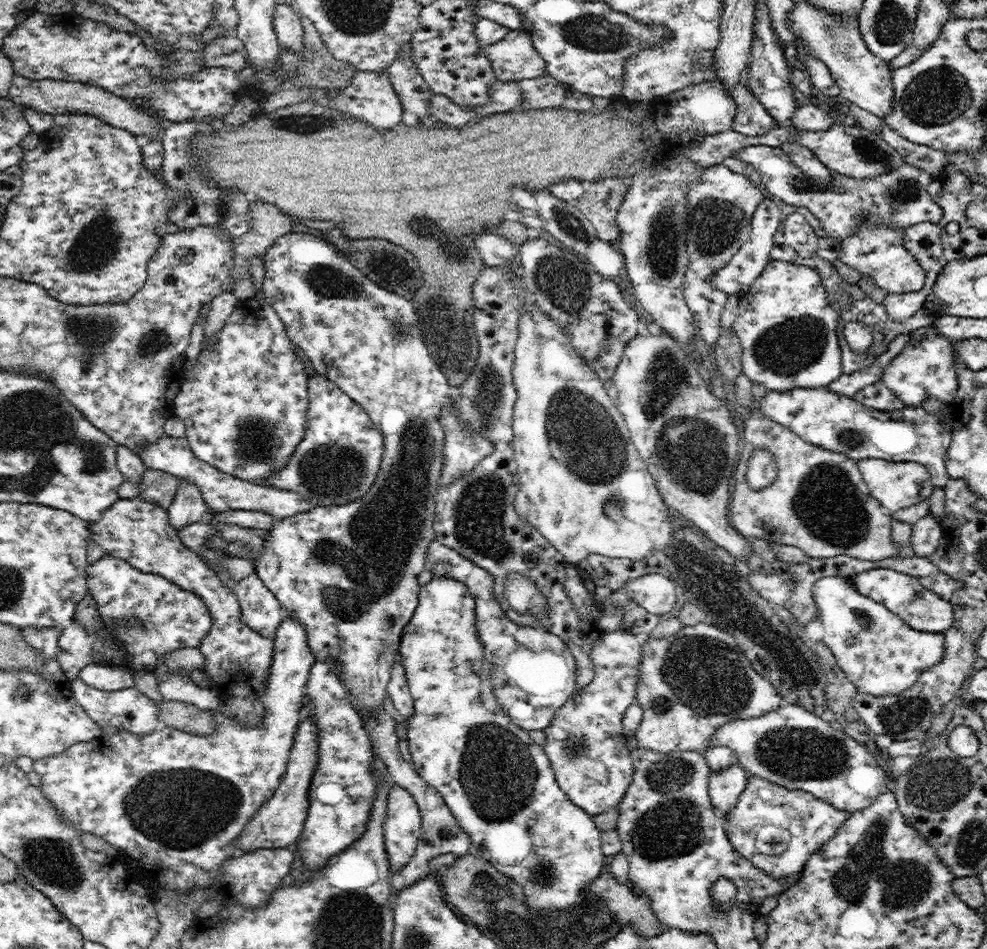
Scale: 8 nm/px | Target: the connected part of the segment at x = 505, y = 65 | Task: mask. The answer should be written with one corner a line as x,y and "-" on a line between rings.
509,29
502,40
488,46
486,55
490,58
496,78
503,82
520,82
547,73
547,64
534,48
532,39
526,30

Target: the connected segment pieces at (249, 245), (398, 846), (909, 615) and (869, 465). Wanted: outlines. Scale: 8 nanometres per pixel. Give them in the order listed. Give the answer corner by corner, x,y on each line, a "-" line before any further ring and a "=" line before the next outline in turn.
251,200
250,204
250,230
232,242
234,253
234,277
233,288
238,281
250,276
249,260
260,257
263,260
265,252
270,248
276,238
294,232
297,217
280,212
276,206
270,206
267,202
=
400,786
390,787
384,821
384,841
390,870
401,869
416,850
421,832
420,810
414,798
=
876,568
856,575
852,584
860,594
883,604
890,612
896,613
914,630
942,633
950,628
955,621
950,601
942,600
935,592
924,587
916,577
903,572
=
868,458
859,460
857,465
869,488
869,493
877,498
884,510
889,513
908,508
911,504
918,504
923,500
928,501
935,487
928,469
923,464
914,461

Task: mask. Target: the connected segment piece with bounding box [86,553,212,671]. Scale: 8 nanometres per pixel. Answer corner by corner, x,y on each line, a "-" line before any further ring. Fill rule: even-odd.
105,553
98,562
86,567
87,585
91,597
96,601
100,618
106,628
111,626
113,634
121,640
127,650
127,664
134,671
146,669
152,671
162,656
179,648
199,648
201,640
212,626
212,617
204,606
203,600
192,592
186,592
162,575
142,572
126,560

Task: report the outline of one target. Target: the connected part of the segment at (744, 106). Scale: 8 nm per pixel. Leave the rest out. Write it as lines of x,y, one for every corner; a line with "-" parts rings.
745,77
731,91
731,97
737,106
732,121
732,130
753,137
769,133
771,128
776,126
774,118
766,112
764,106
748,89

